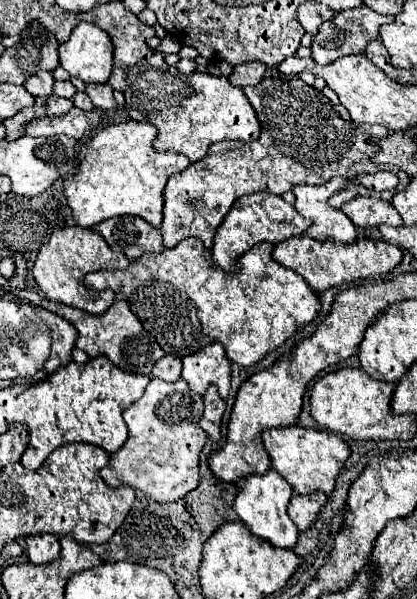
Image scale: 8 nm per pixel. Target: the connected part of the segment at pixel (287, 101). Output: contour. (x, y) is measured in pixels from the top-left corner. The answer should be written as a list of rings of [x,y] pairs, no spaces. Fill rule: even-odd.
[[[264,78],[256,86],[246,86],[244,92],[262,124],[260,138],[256,142],[216,142],[200,162],[190,164],[182,174],[170,176],[164,190],[164,220],[160,228],[166,248],[174,248],[182,240],[196,236],[204,242],[204,248],[210,250],[216,228],[230,212],[234,200],[244,194],[266,190],[280,196],[296,184],[322,184],[332,176],[354,178],[360,172],[378,172],[386,168],[384,164],[374,164],[372,156],[378,154],[380,140],[388,136],[388,130],[382,126],[354,124],[342,104],[332,104],[320,90],[308,86],[300,78]]]

